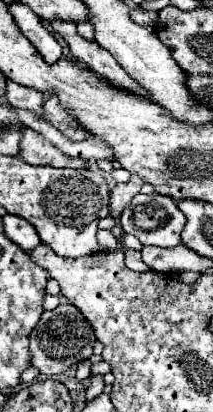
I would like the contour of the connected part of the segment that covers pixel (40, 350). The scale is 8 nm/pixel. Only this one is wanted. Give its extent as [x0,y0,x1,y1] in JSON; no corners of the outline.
[30,304,96,376]

